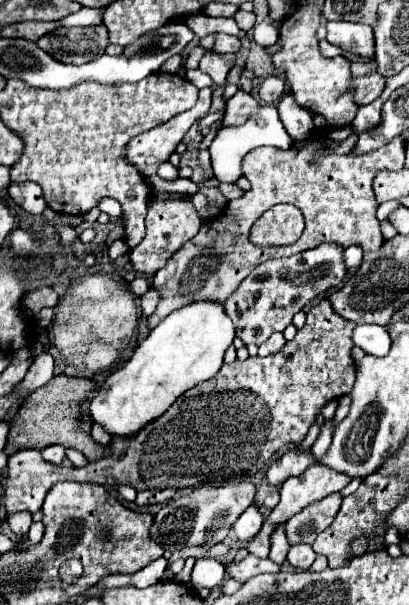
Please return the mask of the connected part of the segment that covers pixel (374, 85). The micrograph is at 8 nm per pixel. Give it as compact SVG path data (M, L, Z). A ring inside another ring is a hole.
M372 71L372 73L362 75L362 77L352 77L350 91L354 95L354 103L356 105L372 103L382 93L384 83L386 83L386 79L378 71Z

